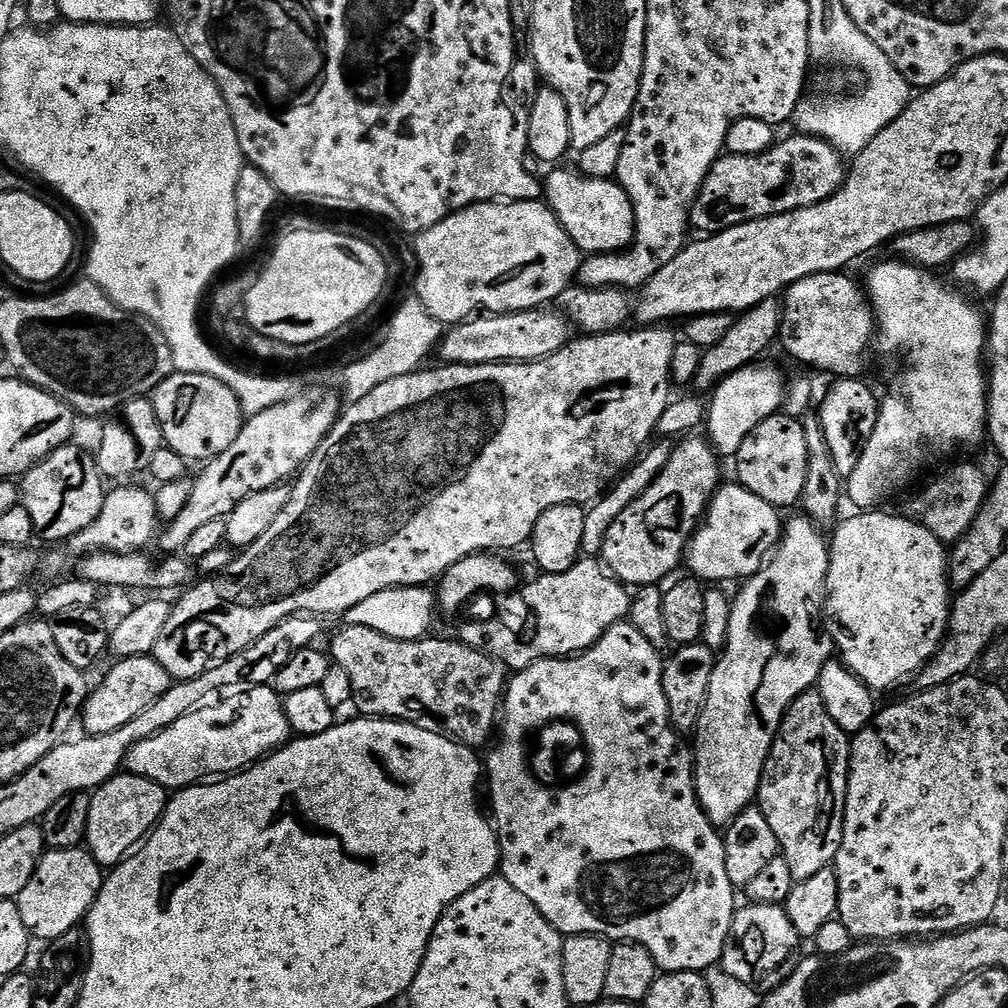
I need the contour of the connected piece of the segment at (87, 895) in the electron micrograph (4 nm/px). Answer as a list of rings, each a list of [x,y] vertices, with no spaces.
[[[83,847],[45,851],[38,862],[38,870],[34,870],[34,878],[30,878],[26,890],[15,898],[18,914],[22,914],[22,922],[26,922],[29,937],[56,940],[66,935],[79,920],[81,923],[98,898],[104,877],[101,864]]]

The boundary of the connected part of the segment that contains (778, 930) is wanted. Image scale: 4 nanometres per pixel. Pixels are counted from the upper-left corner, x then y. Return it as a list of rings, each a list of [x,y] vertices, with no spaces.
[[[751,902],[745,905],[732,920],[728,941],[724,947],[722,968],[746,986],[767,994],[788,977],[788,959],[791,958],[792,951],[802,944],[802,938],[794,930],[794,922],[790,922],[781,905]]]

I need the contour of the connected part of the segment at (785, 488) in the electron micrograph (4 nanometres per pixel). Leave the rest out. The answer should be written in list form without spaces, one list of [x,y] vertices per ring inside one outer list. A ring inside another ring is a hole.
[[[777,414],[766,418],[742,442],[737,450],[735,479],[746,490],[758,494],[762,502],[770,502],[775,508],[787,510],[801,503],[806,486],[806,430],[797,417]]]

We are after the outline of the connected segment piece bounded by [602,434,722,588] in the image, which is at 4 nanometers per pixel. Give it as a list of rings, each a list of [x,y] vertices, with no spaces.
[[[689,435],[677,444],[680,445],[669,454],[652,485],[637,500],[630,501],[604,532],[603,563],[625,586],[645,588],[673,575],[671,572],[685,559],[692,535],[708,511],[716,489],[721,487],[721,457],[703,435]]]

